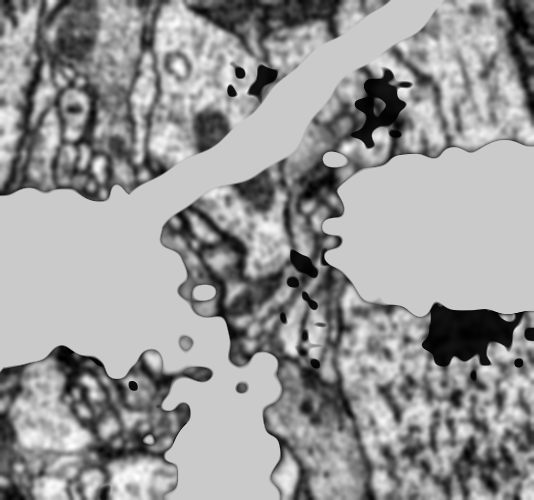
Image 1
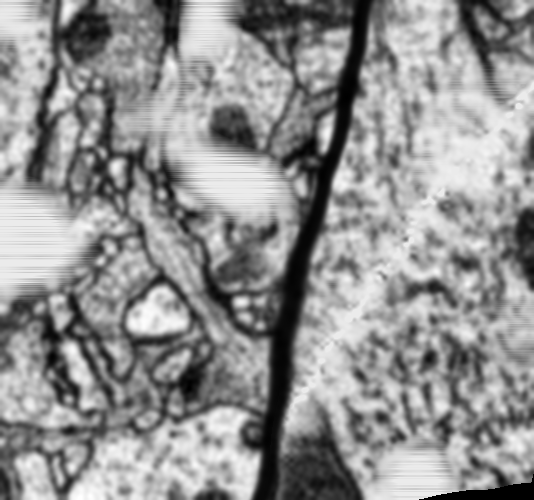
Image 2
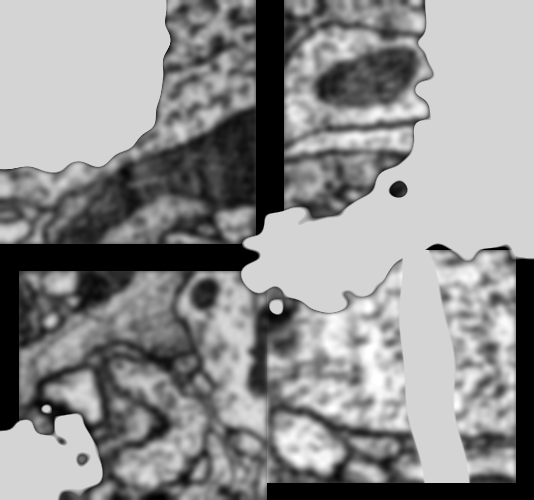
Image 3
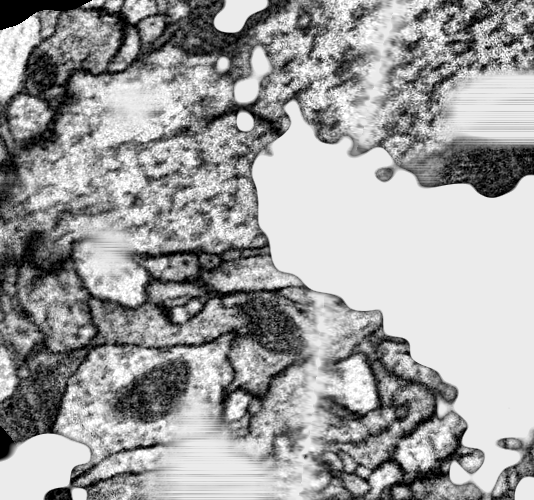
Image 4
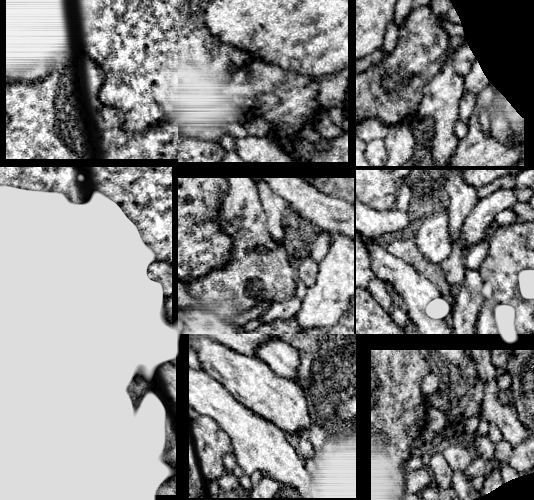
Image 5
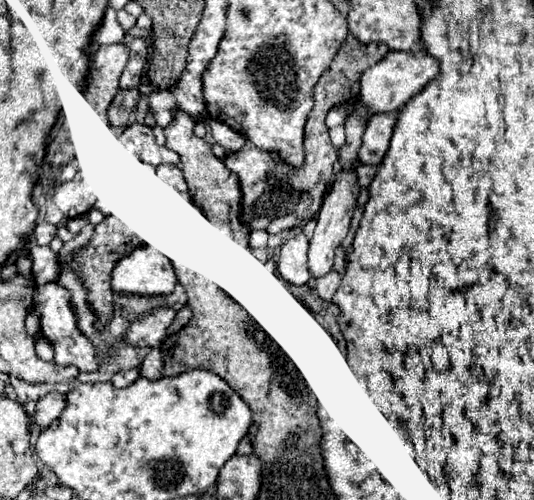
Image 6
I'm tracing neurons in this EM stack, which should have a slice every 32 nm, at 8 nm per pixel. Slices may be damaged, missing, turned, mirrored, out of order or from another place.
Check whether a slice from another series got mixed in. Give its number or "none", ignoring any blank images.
5

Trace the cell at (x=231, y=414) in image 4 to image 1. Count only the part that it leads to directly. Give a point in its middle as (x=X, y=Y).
(x=197, y=226)

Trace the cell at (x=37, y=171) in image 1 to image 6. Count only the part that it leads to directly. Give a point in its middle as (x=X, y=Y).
(x=104, y=80)

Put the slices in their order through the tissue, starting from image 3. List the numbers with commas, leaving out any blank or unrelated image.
3, 4, 6, 2, 1

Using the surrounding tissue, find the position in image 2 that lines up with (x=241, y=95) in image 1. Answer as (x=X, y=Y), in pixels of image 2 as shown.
(x=265, y=102)

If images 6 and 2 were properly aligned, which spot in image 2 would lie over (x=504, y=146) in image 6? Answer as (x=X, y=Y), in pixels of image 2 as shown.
(x=441, y=149)

